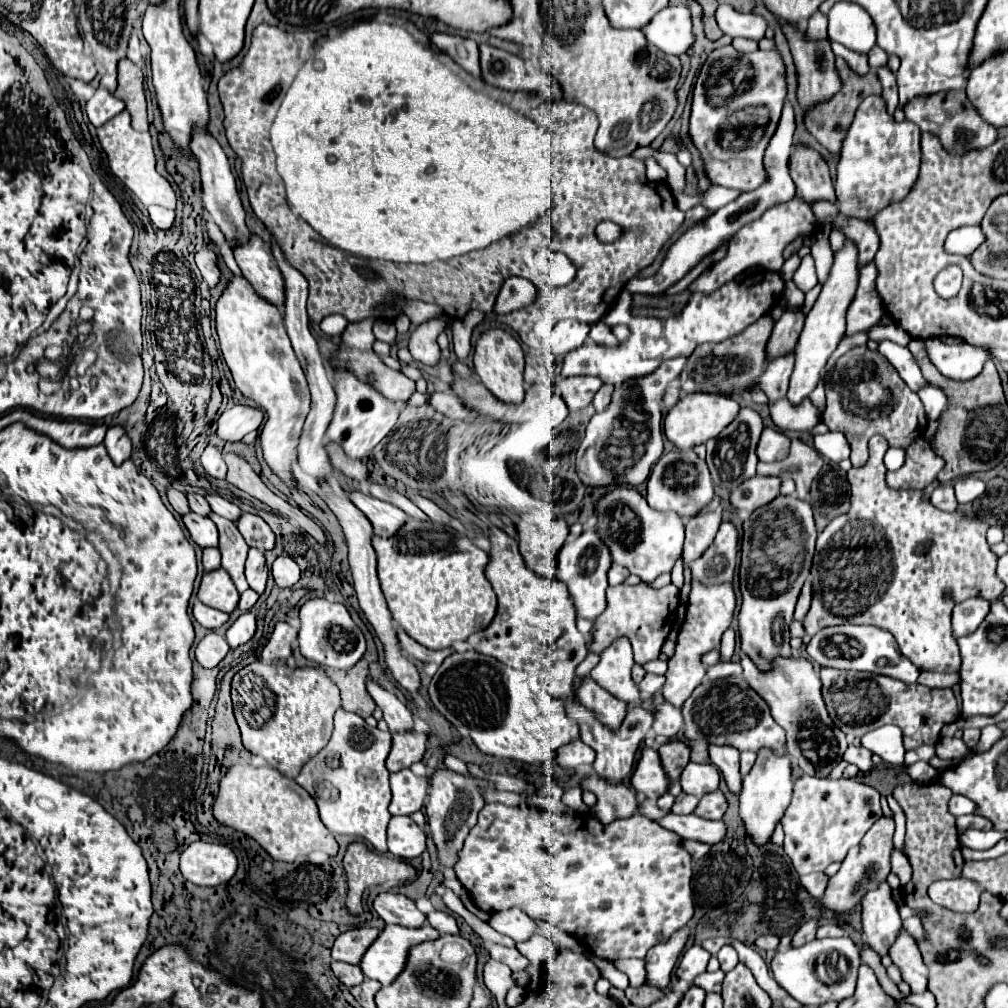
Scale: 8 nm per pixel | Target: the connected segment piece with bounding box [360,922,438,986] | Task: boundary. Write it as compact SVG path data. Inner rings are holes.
M428 922L420 928L388 924L374 940L374 944L366 950L360 968L366 978L378 980L382 986L388 986L402 972L410 946L434 938L438 938L438 930L434 930Z

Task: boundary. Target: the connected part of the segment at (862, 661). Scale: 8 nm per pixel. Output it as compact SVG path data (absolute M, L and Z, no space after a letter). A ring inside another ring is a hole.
M828 626L822 628L806 646L806 652L812 660L826 668L840 668L840 670L858 670L858 672L872 672L884 674L906 684L914 684L920 670L898 650L896 640L890 632L884 632L876 626Z

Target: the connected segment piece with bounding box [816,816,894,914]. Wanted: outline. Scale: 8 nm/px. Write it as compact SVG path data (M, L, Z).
M882 816L878 822L874 822L874 826L866 832L862 842L848 852L840 870L828 880L828 886L822 894L822 898L816 900L816 906L822 910L832 910L836 914L848 914L854 910L856 904L862 902L866 892L878 888L886 880L886 876L890 874L892 834L894 834L894 820L892 818Z

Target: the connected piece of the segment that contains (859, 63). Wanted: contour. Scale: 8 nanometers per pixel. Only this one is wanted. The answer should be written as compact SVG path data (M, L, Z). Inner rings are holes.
M832 42L832 52L834 52L836 56L842 56L842 58L846 60L846 64L848 64L856 74L862 74L862 76L868 74L870 66L868 66L868 58L866 58L866 54L848 50L846 46L842 46L842 44L838 44L838 42Z

